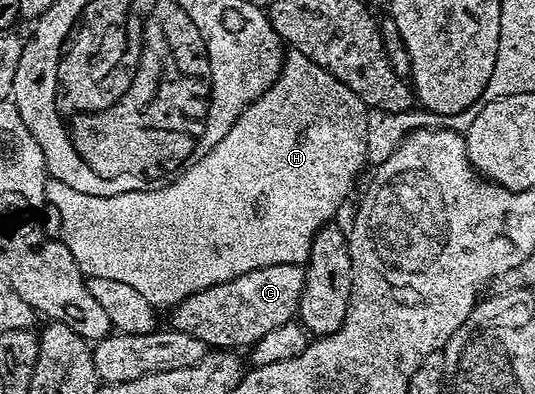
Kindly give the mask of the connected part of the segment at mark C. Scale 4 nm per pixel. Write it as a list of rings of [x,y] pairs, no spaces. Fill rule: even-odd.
[[[272,264],[256,268],[252,272],[244,272],[244,276],[236,276],[236,280],[204,288],[186,297],[169,311],[169,325],[199,338],[210,348],[250,348],[268,332],[295,321],[305,283],[306,272],[301,265]]]

